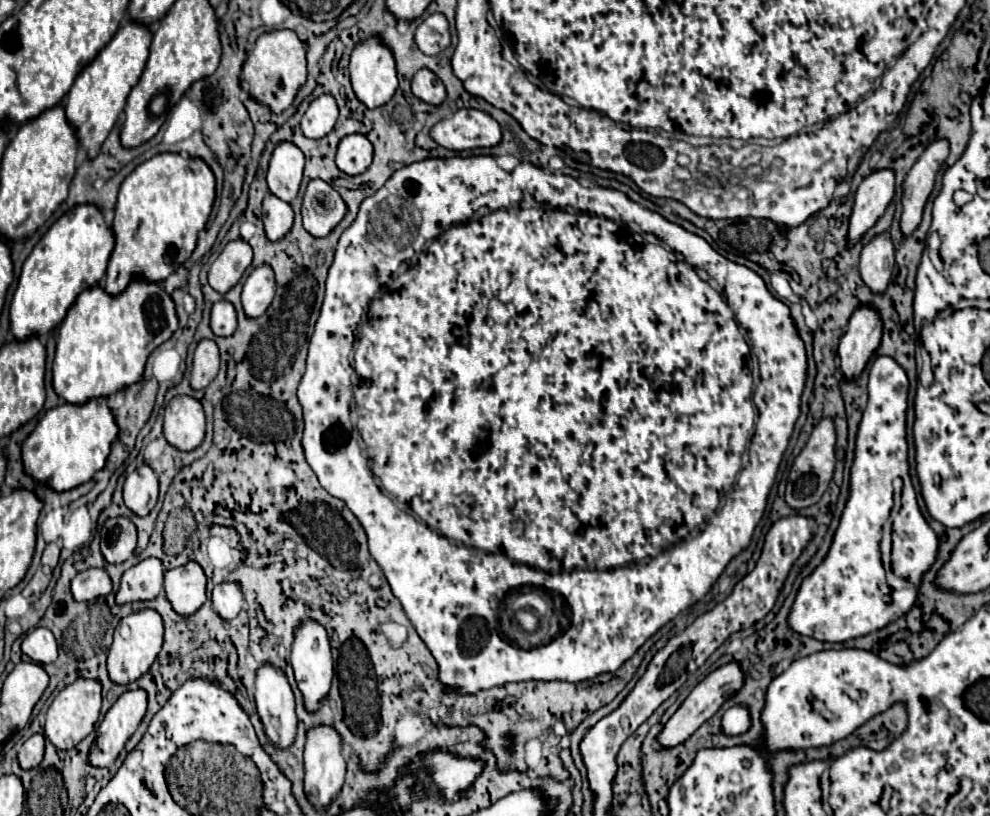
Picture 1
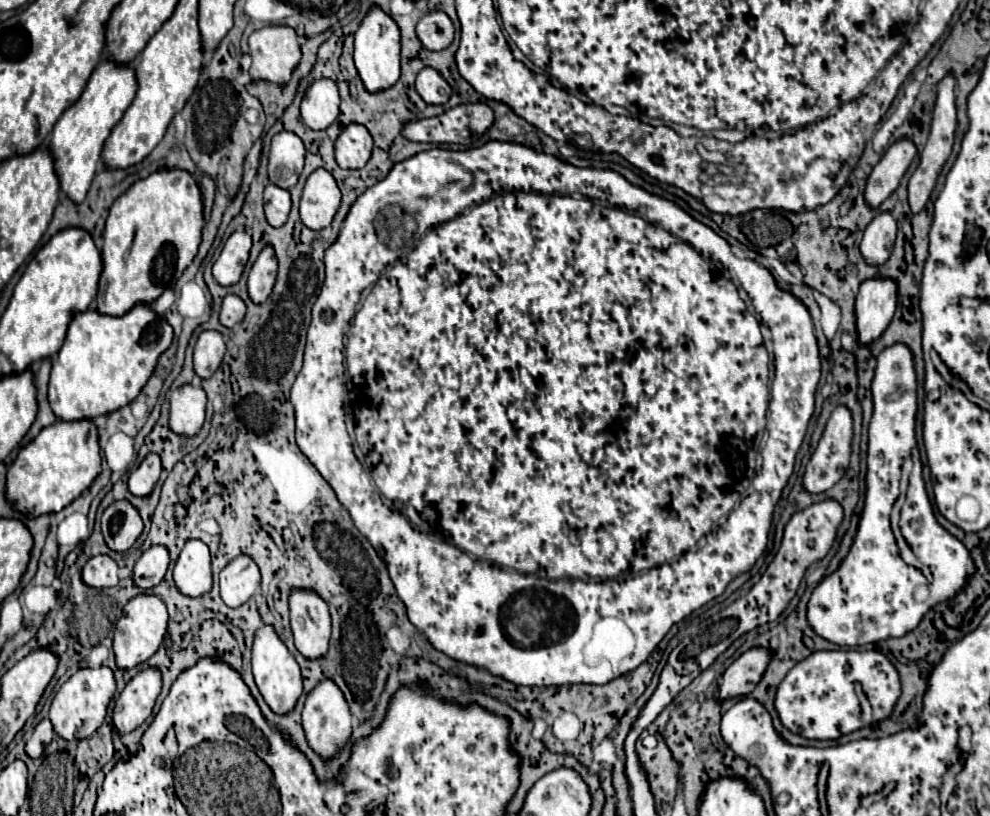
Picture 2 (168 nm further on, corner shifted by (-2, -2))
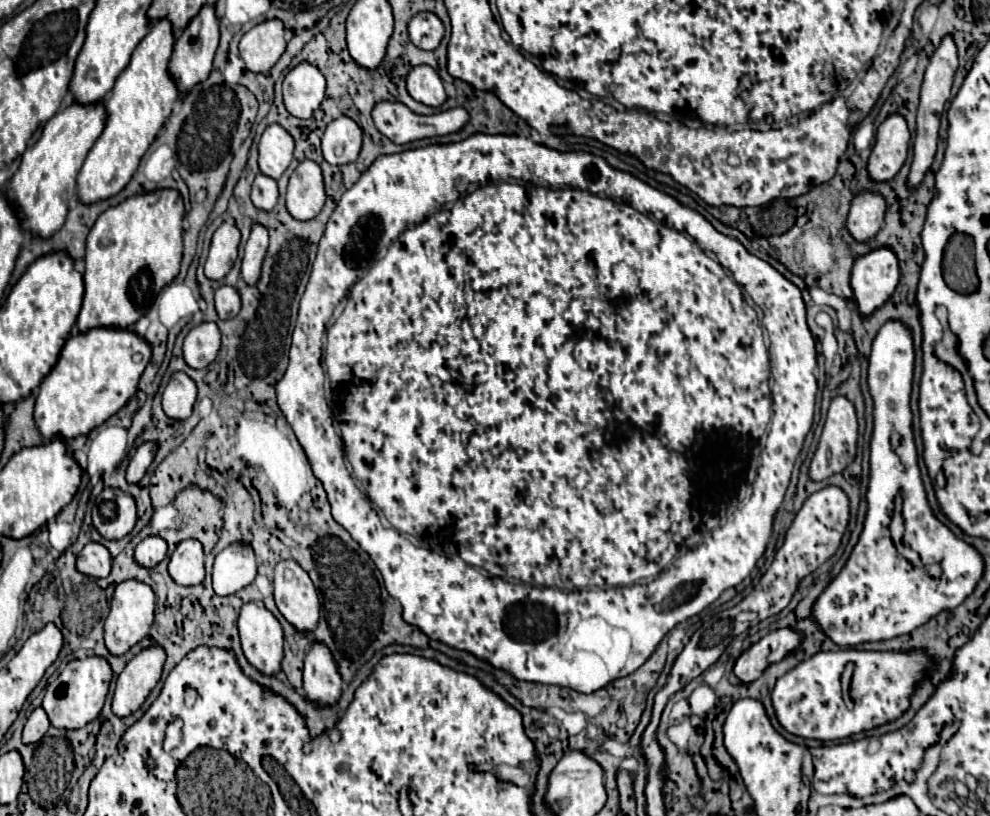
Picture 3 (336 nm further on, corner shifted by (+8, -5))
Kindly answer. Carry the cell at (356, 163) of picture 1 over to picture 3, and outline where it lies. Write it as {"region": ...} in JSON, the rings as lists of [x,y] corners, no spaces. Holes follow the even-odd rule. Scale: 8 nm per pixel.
{"region":[[[341,116],[333,120],[321,138],[323,158],[329,164],[355,162],[361,150],[361,136],[361,128],[351,118]]]}

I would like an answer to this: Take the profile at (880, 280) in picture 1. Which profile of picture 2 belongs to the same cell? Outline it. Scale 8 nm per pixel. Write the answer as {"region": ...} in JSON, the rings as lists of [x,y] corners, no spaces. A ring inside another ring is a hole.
{"region":[[[883,211],[877,217],[873,217],[861,241],[861,255],[865,257],[865,261],[871,265],[885,263],[887,255],[891,255],[895,235],[897,235],[897,221],[889,211]]]}

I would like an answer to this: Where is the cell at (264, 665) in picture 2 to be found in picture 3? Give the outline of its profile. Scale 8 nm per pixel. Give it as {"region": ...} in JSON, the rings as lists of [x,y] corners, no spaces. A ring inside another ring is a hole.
{"region":[[[245,604],[239,614],[239,638],[245,658],[253,668],[257,668],[265,676],[277,676],[281,672],[283,662],[283,628],[277,618],[257,604]]]}

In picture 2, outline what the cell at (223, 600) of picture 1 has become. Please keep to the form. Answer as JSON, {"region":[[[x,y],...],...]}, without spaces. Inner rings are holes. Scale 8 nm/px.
{"region":[[[249,555],[235,557],[221,569],[219,575],[221,597],[229,607],[243,605],[249,597],[253,597],[259,583],[261,583],[259,567]]]}

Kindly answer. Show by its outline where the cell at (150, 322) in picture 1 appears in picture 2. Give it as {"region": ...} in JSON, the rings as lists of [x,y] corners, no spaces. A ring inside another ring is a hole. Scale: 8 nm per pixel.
{"region":[[[137,305],[123,317],[101,315],[97,311],[85,311],[75,315],[75,319],[69,325],[65,343],[59,349],[51,369],[49,405],[55,417],[61,421],[77,421],[77,419],[93,421],[99,415],[113,413],[125,407],[127,403],[131,403],[141,393],[147,379],[151,377],[159,355],[169,349],[171,339],[173,339],[171,325],[163,317],[153,313],[149,305]]]}

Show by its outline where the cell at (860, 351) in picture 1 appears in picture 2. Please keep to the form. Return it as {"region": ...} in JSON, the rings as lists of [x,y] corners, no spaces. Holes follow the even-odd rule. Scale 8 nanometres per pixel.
{"region":[[[875,277],[861,283],[855,303],[857,331],[861,343],[875,341],[897,309],[897,283],[889,277]]]}

